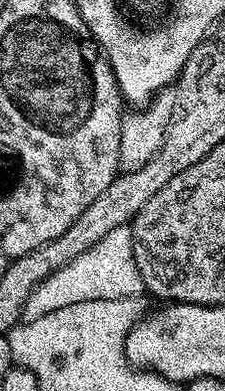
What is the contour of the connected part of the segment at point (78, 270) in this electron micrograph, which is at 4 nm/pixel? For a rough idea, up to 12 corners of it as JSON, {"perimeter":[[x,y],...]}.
{"perimeter":[[131,228],[39,280],[23,319],[144,291]]}

